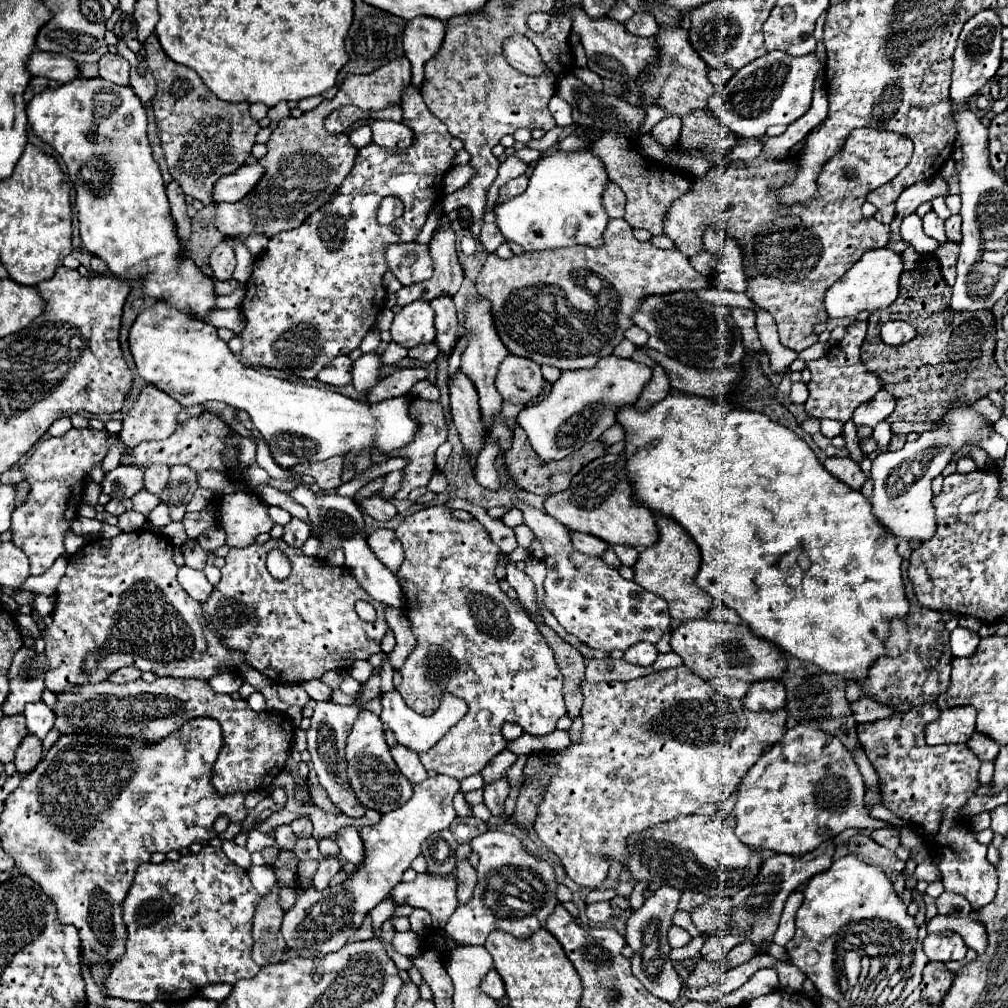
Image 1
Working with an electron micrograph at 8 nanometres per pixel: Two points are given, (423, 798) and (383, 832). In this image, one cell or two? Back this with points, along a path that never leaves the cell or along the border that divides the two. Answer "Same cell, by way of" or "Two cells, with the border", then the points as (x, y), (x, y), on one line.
Same cell, by way of (392, 832)

